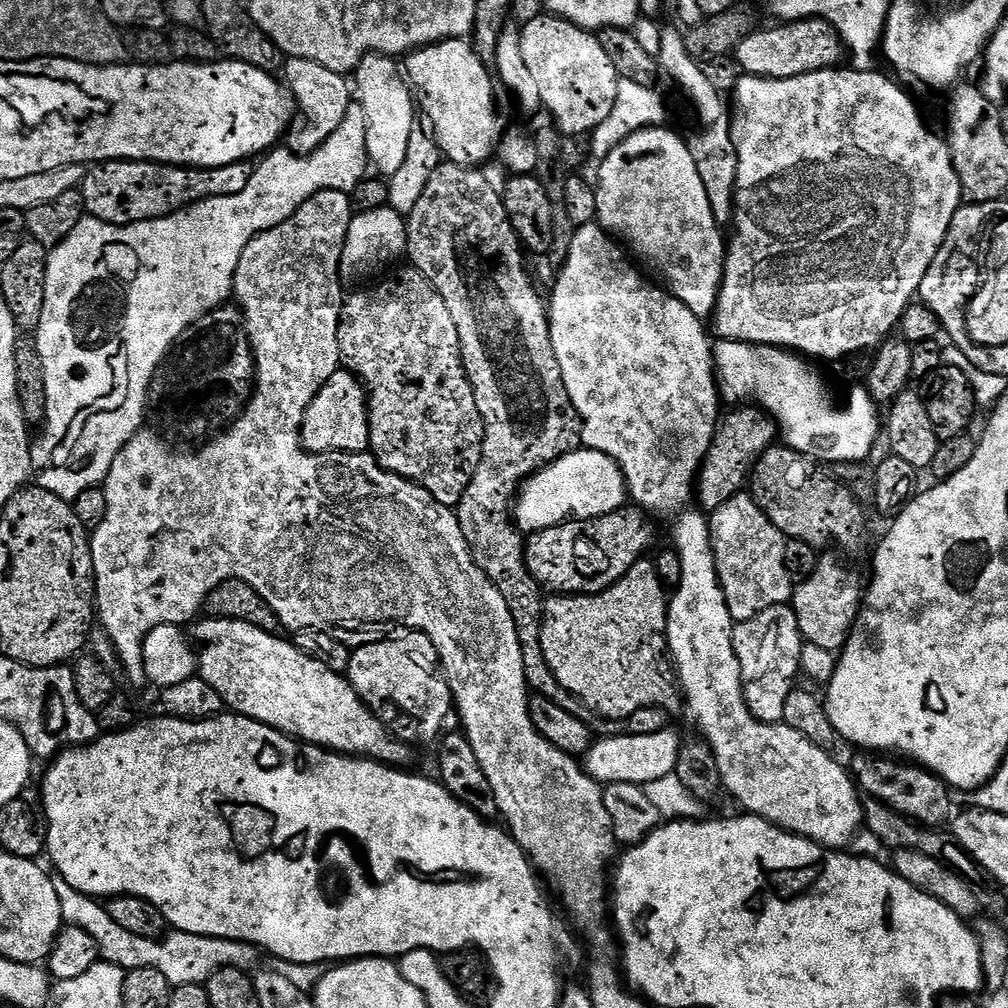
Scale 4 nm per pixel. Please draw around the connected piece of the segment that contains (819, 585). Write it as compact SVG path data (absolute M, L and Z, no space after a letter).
M824 554L817 559L814 574L795 585L790 607L796 612L801 637L807 643L836 654L848 641L856 617L860 615L862 584L860 588L859 578L842 561L835 560L832 554Z

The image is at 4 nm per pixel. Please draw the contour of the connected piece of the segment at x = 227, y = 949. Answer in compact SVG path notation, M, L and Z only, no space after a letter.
M59 881L56 889L59 901L62 902L65 923L88 931L98 944L99 957L105 963L117 965L126 972L131 971L131 968L140 968L136 970L153 968L158 970L158 974L164 977L169 985L177 984L175 986L177 989L188 990L193 986L207 985L208 979L223 968L252 970L257 967L255 964L258 949L255 944L243 944L241 940L223 940L178 931L173 931L167 938L159 940L142 938L138 934L130 934L130 930L119 926L97 899L81 894L69 883Z

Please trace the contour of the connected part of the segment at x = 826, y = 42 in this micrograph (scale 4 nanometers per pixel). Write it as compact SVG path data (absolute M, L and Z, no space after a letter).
M793 20L780 22L777 28L761 27L750 38L746 38L737 46L734 59L744 67L749 76L765 76L766 78L794 78L802 74L817 72L823 68L834 68L846 56L846 44L840 41L837 25L830 20Z

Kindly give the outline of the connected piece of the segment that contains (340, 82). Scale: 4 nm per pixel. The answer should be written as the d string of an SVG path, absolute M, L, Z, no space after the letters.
M290 62L285 65L285 74L285 81L296 96L297 111L300 113L300 119L289 129L286 146L300 156L308 156L320 148L326 138L343 128L350 102L353 103L354 100L354 92L343 73L329 70L321 64Z

